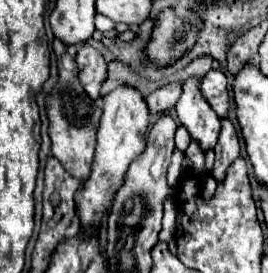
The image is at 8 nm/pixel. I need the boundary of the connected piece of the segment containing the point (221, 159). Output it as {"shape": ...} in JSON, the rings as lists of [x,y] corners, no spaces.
{"shape":[[[222,118],[222,132],[220,132],[220,138],[214,146],[214,152],[216,152],[216,162],[212,168],[212,176],[220,182],[222,176],[226,174],[226,168],[234,162],[234,158],[240,156],[238,132],[228,118]]]}

